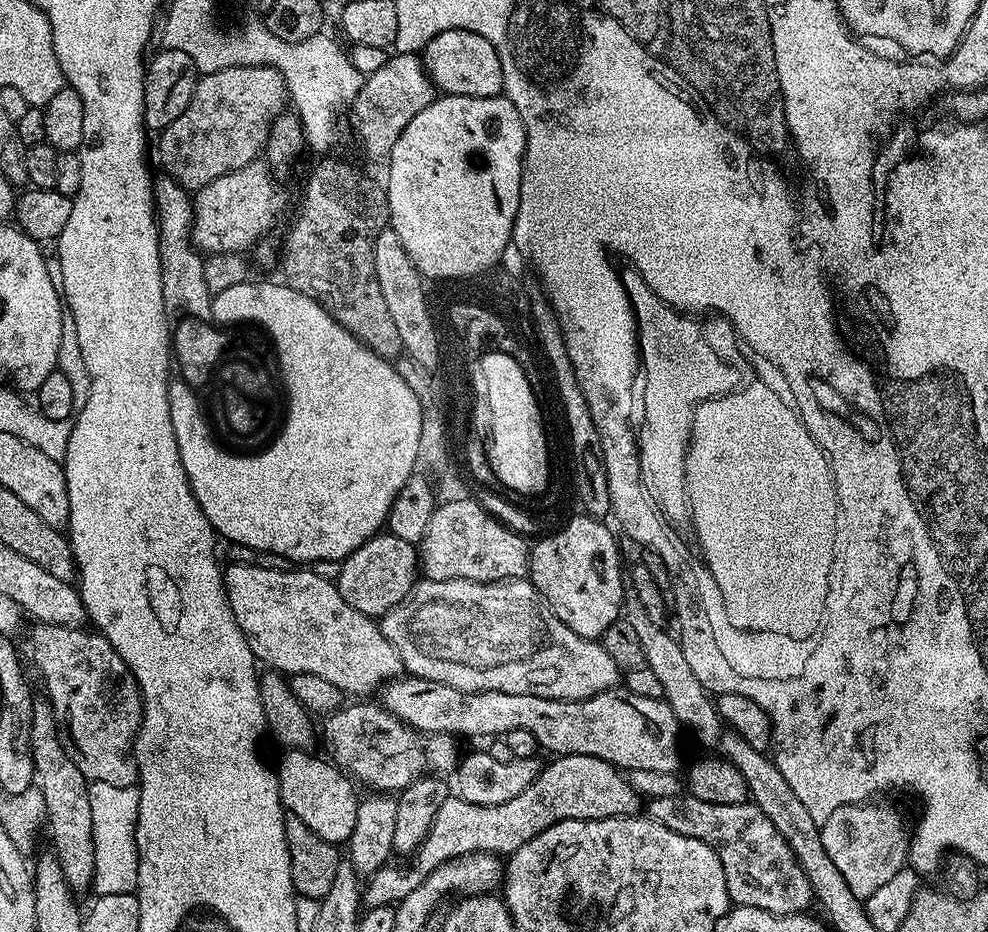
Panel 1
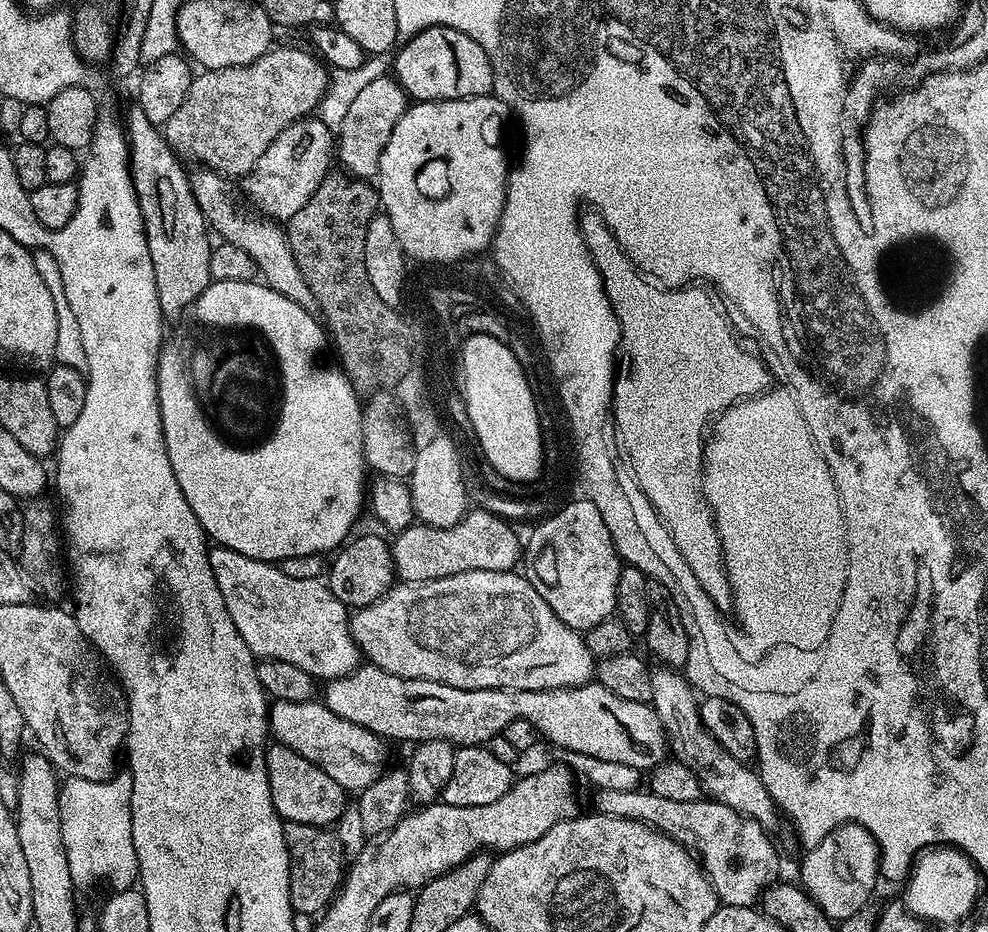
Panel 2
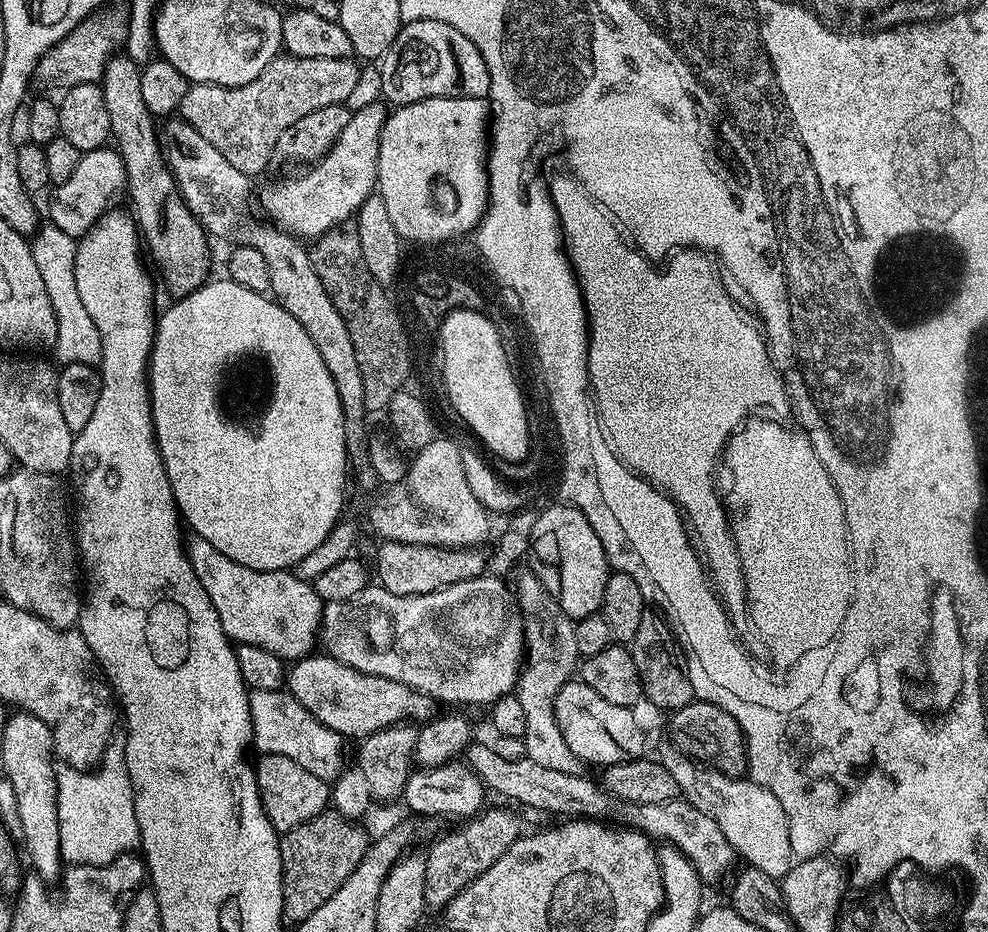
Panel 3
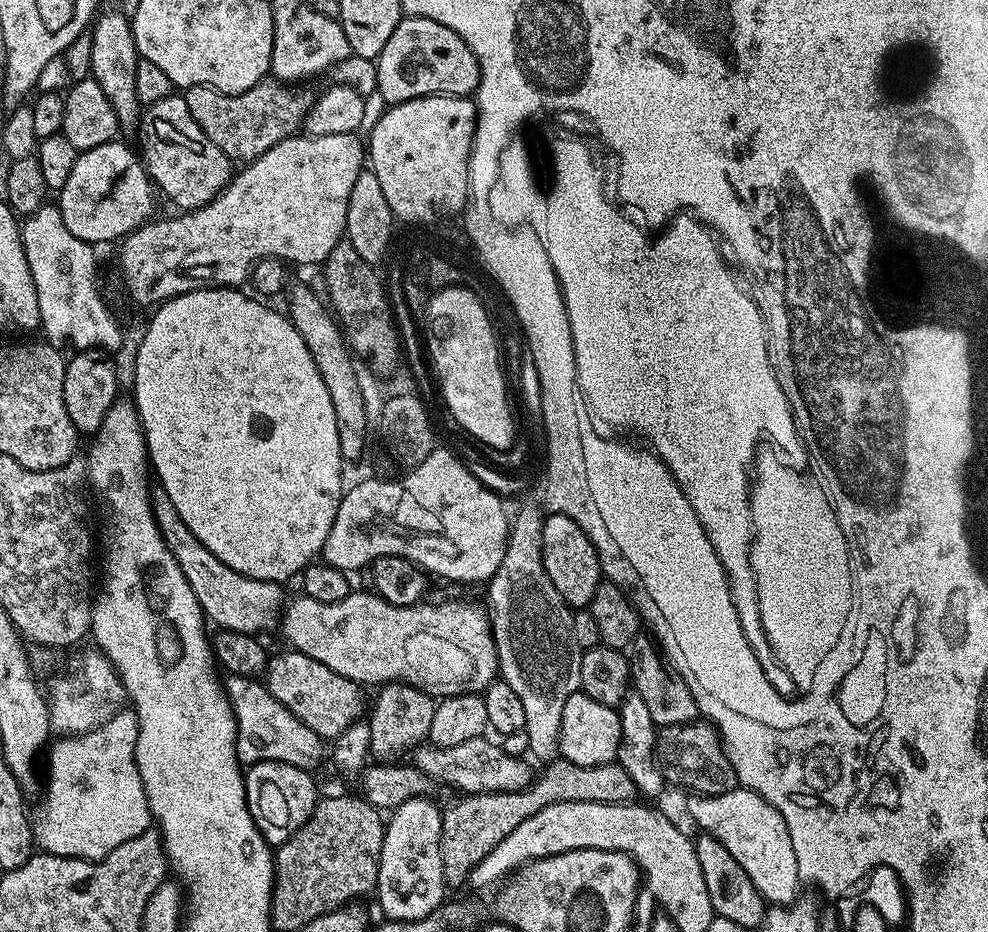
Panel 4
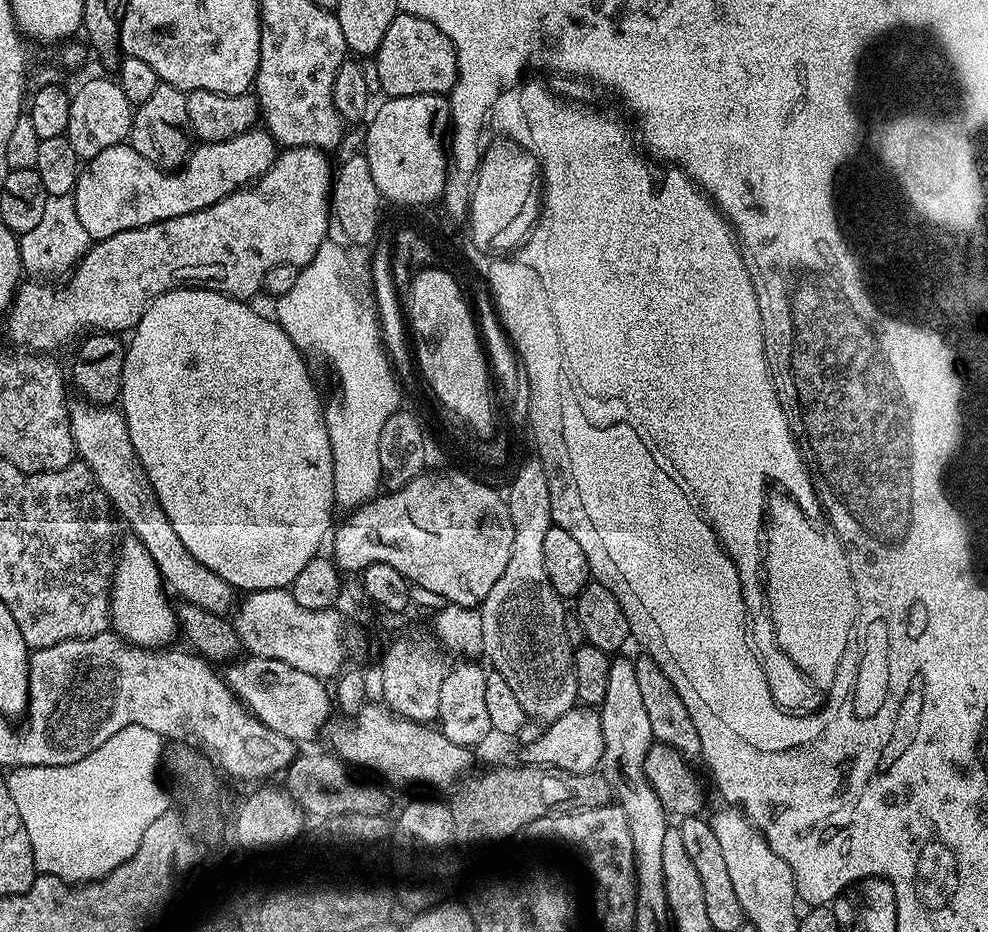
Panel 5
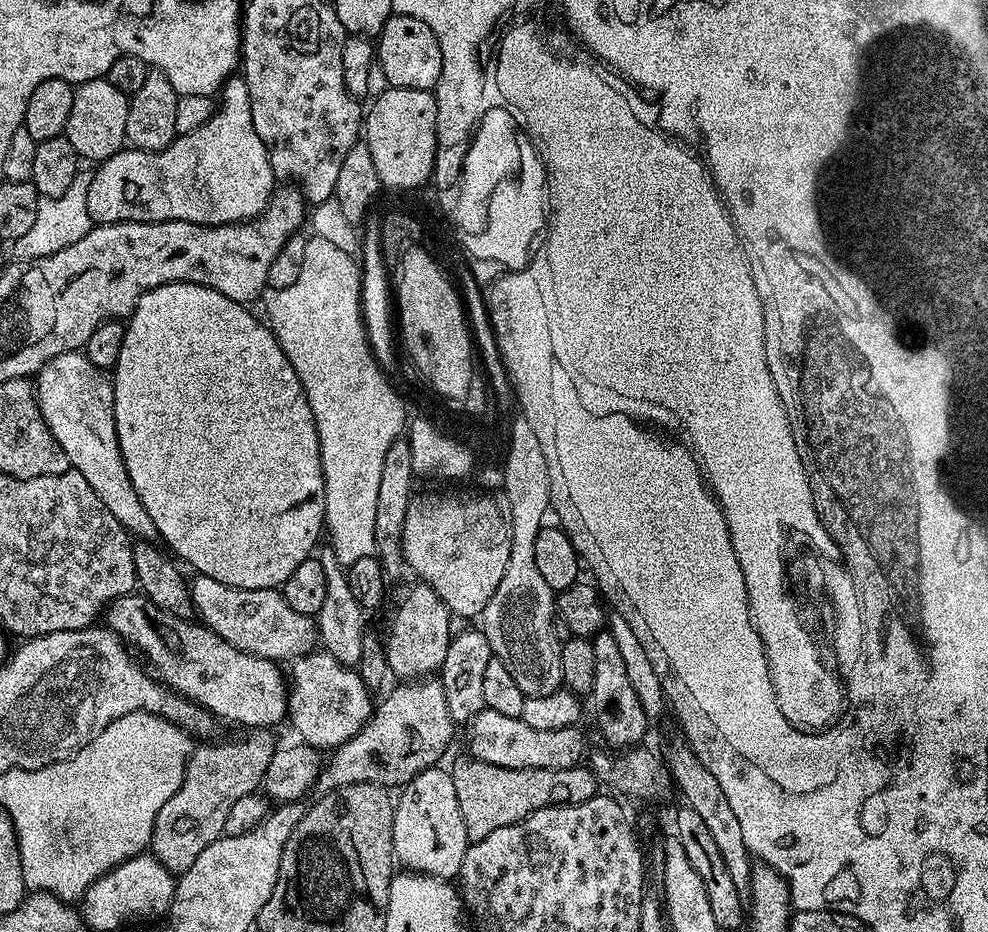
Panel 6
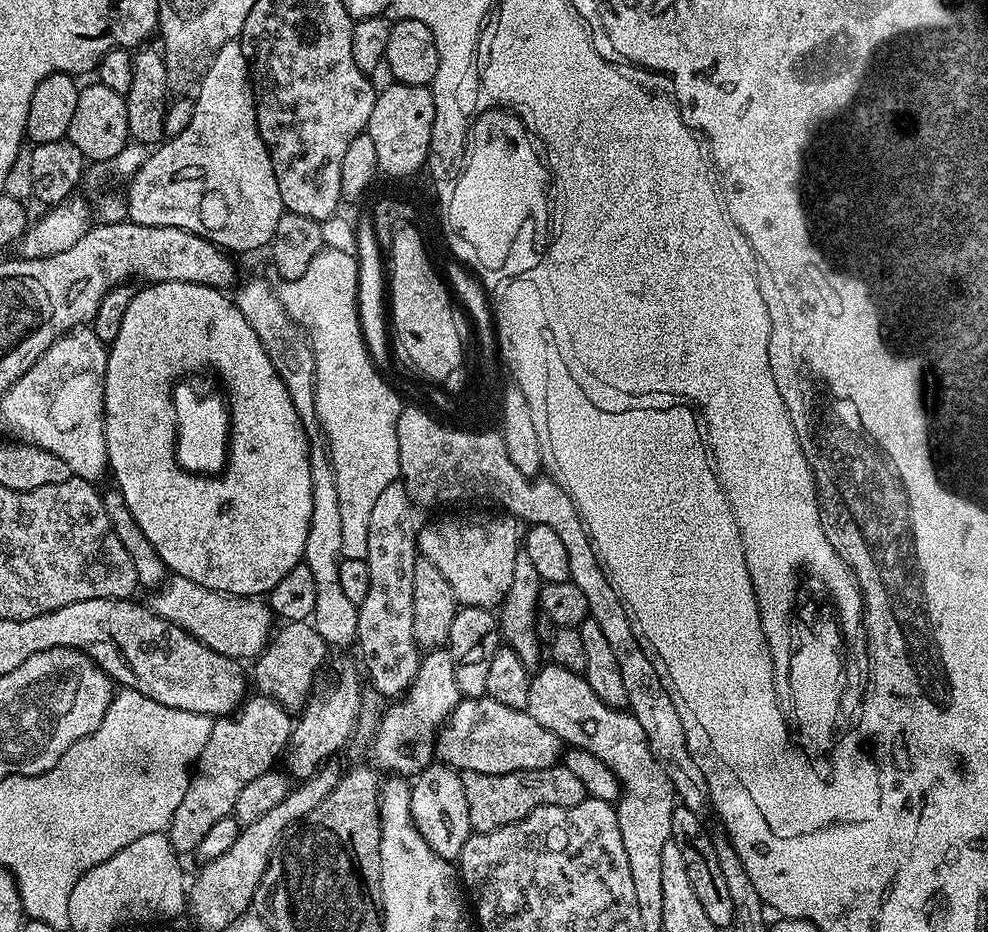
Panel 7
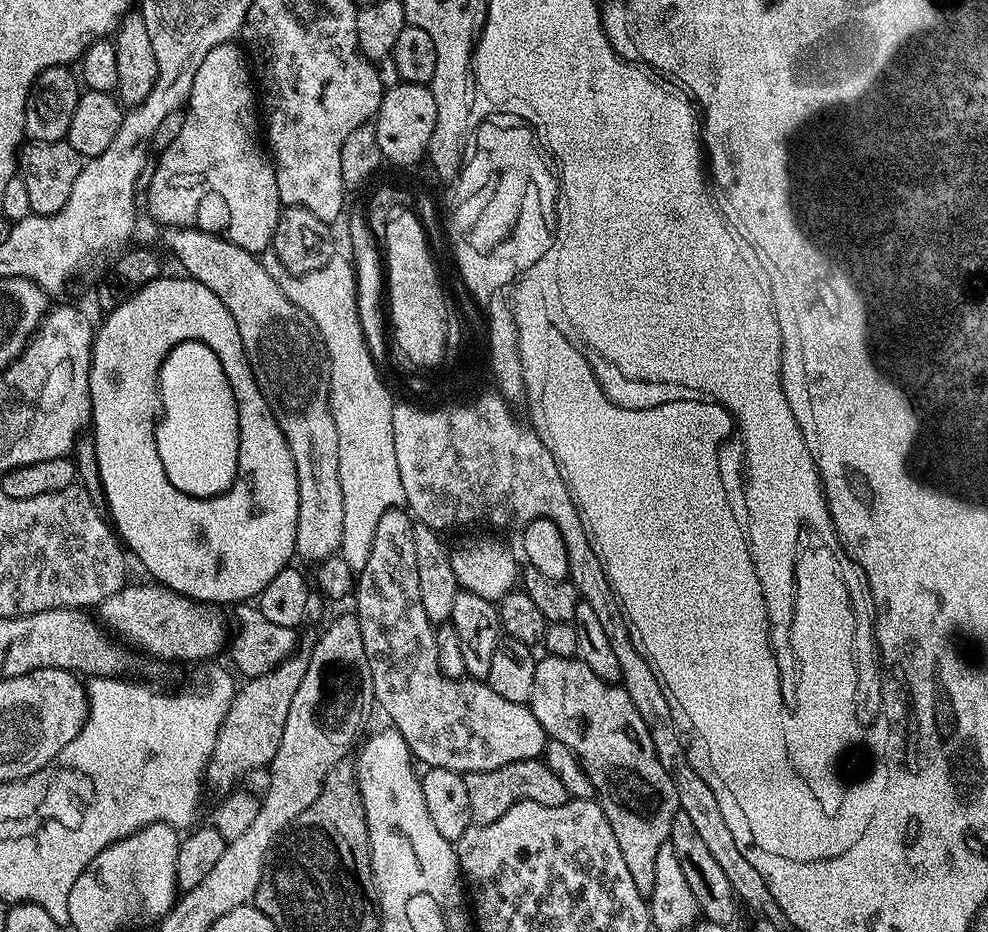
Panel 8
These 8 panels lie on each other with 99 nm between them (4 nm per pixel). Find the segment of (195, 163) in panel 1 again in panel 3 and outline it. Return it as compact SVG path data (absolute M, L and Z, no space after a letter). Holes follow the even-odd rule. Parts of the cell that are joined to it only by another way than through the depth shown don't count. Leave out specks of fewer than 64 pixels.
M281 54L272 59L270 66L254 78L254 82L246 82L246 86L218 86L217 84L192 84L186 90L182 98L178 112L187 124L191 124L230 166L242 170L242 174L253 178L268 164L268 159L273 159L278 138L282 138L282 133L290 130L298 118L306 118L314 110L322 110L322 106L332 106L334 104L344 104L354 88L359 84L359 74L361 65L355 59L349 58L298 58Z

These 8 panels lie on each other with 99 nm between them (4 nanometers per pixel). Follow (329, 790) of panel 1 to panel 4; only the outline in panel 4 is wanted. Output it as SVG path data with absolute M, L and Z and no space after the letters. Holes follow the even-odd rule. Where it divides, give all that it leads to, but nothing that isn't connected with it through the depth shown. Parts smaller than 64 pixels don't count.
M258 762L244 772L246 802L262 838L270 846L279 846L295 834L312 816L318 795L313 773L306 768L290 766L286 762Z

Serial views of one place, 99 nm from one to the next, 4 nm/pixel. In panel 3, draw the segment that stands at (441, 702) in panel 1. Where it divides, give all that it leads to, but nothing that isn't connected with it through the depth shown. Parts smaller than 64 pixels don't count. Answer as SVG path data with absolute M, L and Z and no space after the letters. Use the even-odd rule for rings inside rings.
M313 654L295 661L287 669L286 688L322 726L330 726L330 730L345 738L363 738L392 724L427 722L438 712L437 701L431 696L402 682L390 682L390 678L362 674L327 654ZM579 678L569 680L562 690L558 690L554 714L566 745L585 765L621 764L623 760L639 760L645 755L644 732L636 721L637 713L633 709L606 702L606 698L594 694L594 690L590 690L590 686L586 686Z

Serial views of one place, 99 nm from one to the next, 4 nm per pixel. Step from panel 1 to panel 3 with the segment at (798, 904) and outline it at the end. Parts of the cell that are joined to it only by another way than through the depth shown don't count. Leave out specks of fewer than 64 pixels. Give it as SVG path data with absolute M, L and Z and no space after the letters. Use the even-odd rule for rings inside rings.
M473 742L469 744L466 749L466 762L478 774L478 778L484 783L485 789L492 791L493 788L498 795L505 796L508 800L513 800L513 802L508 801L513 805L525 804L526 807L537 808L540 812L553 812L556 816L562 816L558 818L587 818L597 822L614 822L610 820L617 820L620 823L617 825L635 826L653 841L667 842L678 849L693 864L694 870L697 871L705 885L710 886L710 884L718 883L735 866L736 862L738 863L737 852L734 846L726 840L726 834L722 834L722 830L718 828L718 822L714 822L714 818L702 814L702 810L687 804L683 798L662 802L661 804L626 802L610 795L604 789L604 785L595 779L592 779L593 781L587 780L587 775L562 774L561 771L548 770L540 765L540 763L530 759L510 762L496 754L487 743L479 744L479 742Z

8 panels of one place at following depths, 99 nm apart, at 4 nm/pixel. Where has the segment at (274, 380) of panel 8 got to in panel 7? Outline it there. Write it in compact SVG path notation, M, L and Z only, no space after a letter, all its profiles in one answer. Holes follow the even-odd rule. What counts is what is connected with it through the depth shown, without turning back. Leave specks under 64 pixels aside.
M248 280L244 285L242 284L235 289L237 292L236 296L234 295L234 302L238 306L238 310L242 310L242 318L246 318L246 322L250 322L254 334L258 334L258 342L262 342L270 362L274 362L274 370L278 374L278 378L282 378L282 382L290 394L290 402L294 402L294 410L300 415L305 429L312 430L312 427L315 429L318 424L316 403L314 402L316 363L312 346L308 342L304 329L294 322L294 318L290 318L290 314L276 297L275 287L271 283L268 285L264 280ZM313 447L310 452L310 474L312 475L313 510L310 514L310 530L306 534L306 546L302 563L310 566L310 574L314 574L314 591L318 594L314 597L314 610L310 617L312 627L322 634L322 638L333 649L344 648L348 643L357 639L360 627L358 626L359 607L346 598L340 581L340 561L342 559L342 510L338 510L338 486L334 478L332 461L323 447Z

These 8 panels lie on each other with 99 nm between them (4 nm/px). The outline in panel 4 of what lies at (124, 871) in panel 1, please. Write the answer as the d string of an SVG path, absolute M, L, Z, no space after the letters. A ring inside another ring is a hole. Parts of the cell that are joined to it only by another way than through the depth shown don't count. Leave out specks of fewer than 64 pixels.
M121 710L109 718L101 728L87 732L82 738L60 738L47 749L48 789L40 809L34 812L34 840L51 856L66 856L69 860L94 860L106 858L110 850L118 850L122 842L138 838L153 823L148 809L142 778L136 765L138 718L131 710Z

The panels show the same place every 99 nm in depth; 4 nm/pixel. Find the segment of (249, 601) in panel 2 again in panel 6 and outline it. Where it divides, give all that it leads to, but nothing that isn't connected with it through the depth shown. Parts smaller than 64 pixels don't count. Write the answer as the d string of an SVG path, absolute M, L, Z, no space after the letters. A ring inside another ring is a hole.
M77 350L58 354L58 358L46 362L46 366L41 368L34 377L34 391L36 404L40 407L40 413L50 434L54 434L58 446L62 446L69 465L75 472L82 474L82 478L90 482L90 490L94 490L94 494L102 498L102 506L106 506L106 510L110 510L110 514L114 514L114 518L118 518L121 526L133 537L141 541L155 541L157 539L156 527L150 520L150 514L146 514L146 506L142 506L142 498L138 498L126 474L126 462L118 446L118 430L114 422L114 390L111 379L98 366L94 366L94 362L90 362L88 355Z

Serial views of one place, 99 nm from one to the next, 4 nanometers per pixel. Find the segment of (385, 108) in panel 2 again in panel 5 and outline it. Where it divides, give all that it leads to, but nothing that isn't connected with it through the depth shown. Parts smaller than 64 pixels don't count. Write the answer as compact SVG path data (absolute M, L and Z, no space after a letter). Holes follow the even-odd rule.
M285 148L273 160L272 165L264 171L264 175L255 181L251 186L245 186L238 192L231 192L226 198L222 198L214 206L198 210L194 214L182 214L178 218L170 218L163 220L157 224L150 226L142 226L141 228L131 228L125 232L114 234L105 240L97 240L89 247L84 257L81 258L79 264L72 269L67 277L68 285L59 292L52 284L43 284L40 280L25 279L23 283L17 287L16 295L12 298L12 303L6 313L8 319L8 336L14 343L20 344L21 349L31 350L34 352L51 353L52 348L60 348L67 340L75 341L85 330L99 330L102 332L111 332L113 334L124 334L135 328L136 323L142 318L142 314L149 306L154 303L162 294L174 291L175 288L211 288L214 292L223 292L225 296L232 296L235 300L245 302L251 301L252 295L257 291L261 291L264 279L266 278L266 270L270 270L279 264L294 264L303 266L310 262L310 258L314 258L314 254L318 250L318 246L329 235L328 224L330 228L330 201L332 199L332 190L334 187L334 168L328 165L328 160L323 151L318 148Z

